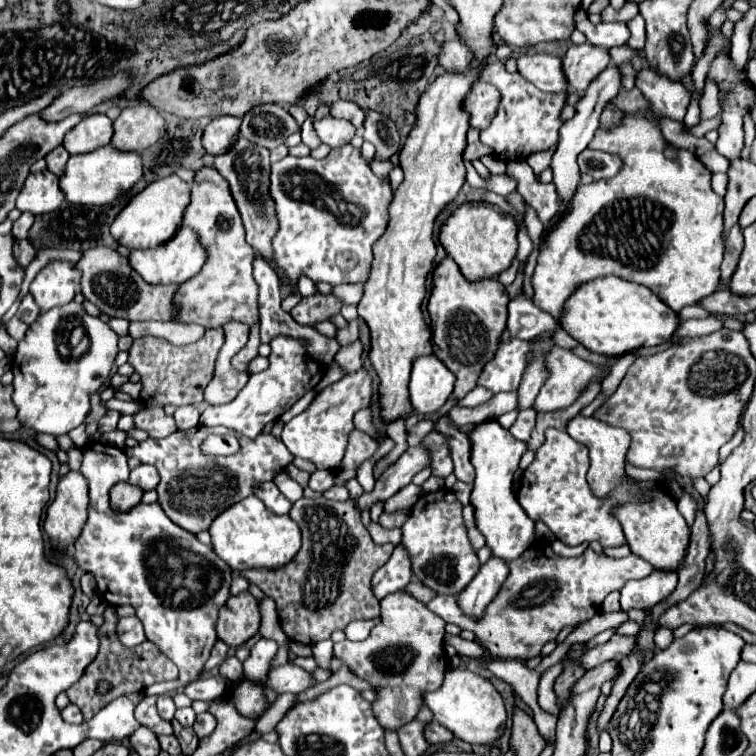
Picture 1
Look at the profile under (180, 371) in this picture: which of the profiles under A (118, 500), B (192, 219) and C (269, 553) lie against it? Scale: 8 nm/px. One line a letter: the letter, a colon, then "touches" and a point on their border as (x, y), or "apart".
A: apart
B: touches (214, 327)
C: apart

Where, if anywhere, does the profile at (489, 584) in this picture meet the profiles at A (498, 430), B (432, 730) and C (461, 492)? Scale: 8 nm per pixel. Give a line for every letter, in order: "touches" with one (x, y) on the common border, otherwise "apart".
A: touches (500, 557)
B: apart
C: apart

